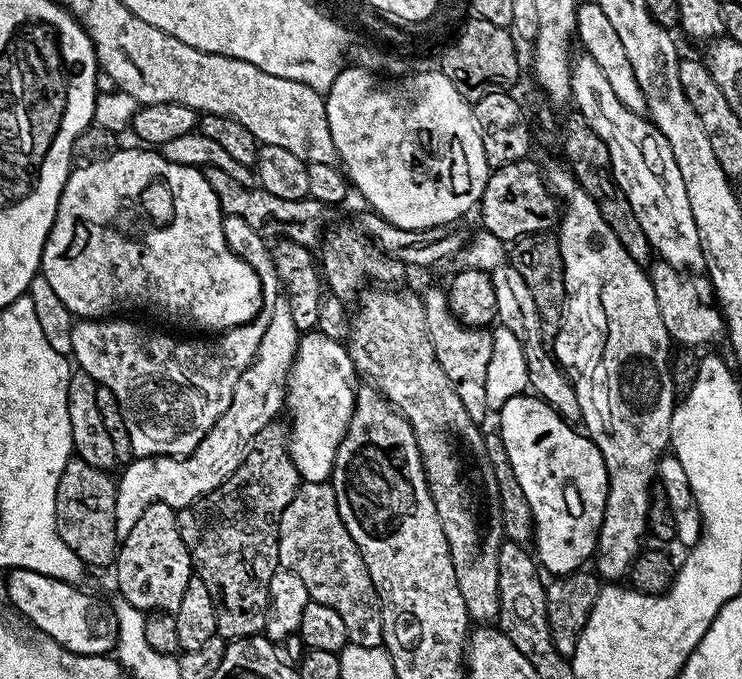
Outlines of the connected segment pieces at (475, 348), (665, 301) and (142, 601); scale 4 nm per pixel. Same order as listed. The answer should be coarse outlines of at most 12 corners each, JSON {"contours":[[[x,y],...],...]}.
{"contours":[[[443,287],[422,299],[430,342],[476,425],[490,415],[492,333],[467,328]],[[651,265],[658,314],[680,346],[712,344],[724,313],[704,274]],[[145,504],[114,561],[119,595],[174,614],[194,575],[169,504]]]}

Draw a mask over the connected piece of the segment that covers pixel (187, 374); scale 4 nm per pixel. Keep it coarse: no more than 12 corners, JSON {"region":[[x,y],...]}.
{"region":[[224,217],[264,306],[208,340],[80,318],[71,359],[133,457],[183,458],[230,406],[281,299],[269,241]]}

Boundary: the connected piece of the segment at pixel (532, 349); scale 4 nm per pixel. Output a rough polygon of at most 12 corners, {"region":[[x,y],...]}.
{"region":[[511,266],[494,268],[496,320],[522,346],[528,388],[567,424],[576,388],[546,337],[538,306]]}

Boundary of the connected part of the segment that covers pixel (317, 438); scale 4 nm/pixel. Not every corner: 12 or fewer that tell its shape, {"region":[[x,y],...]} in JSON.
{"region":[[301,335],[288,372],[288,459],[331,477],[356,405],[343,343]]}

